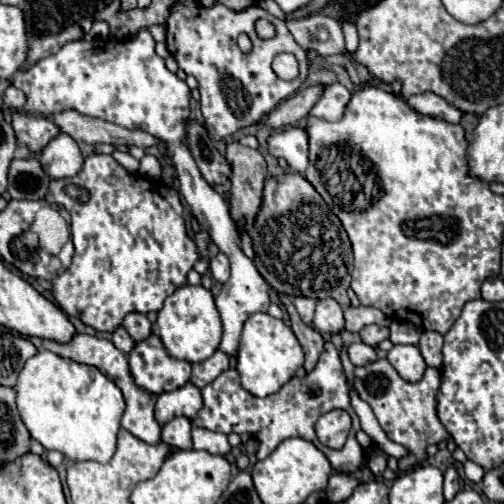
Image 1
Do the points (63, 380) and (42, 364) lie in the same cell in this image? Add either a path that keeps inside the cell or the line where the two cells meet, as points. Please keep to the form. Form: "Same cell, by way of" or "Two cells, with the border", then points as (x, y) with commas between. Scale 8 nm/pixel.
Same cell, by way of (53, 375)

